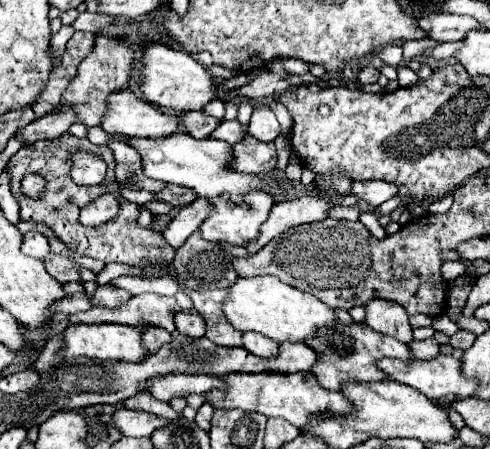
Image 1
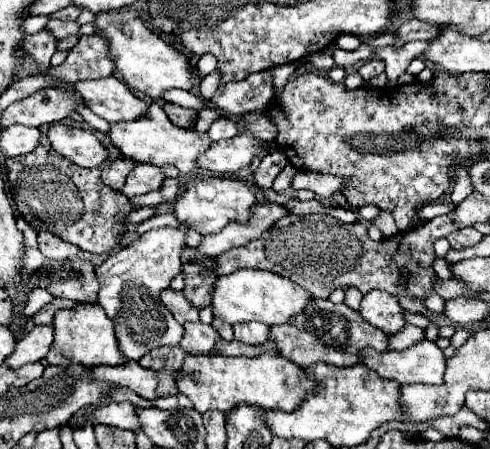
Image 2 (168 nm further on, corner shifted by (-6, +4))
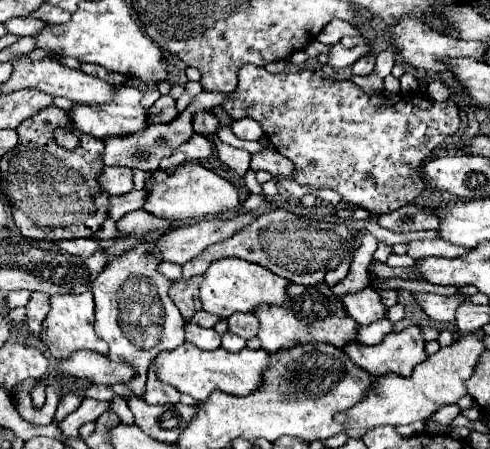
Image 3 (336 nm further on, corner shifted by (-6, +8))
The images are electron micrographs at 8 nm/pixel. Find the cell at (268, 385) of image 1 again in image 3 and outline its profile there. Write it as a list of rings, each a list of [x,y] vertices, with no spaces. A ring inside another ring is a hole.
[[[184,342],[176,350],[160,352],[154,358],[156,376],[160,382],[174,386],[182,394],[190,394],[198,402],[204,402],[212,390],[222,390],[226,394],[234,396],[246,396],[262,384],[262,368],[270,364],[270,356],[266,350],[250,350],[244,348],[240,352],[224,352],[224,348],[218,350],[202,350],[190,342]]]

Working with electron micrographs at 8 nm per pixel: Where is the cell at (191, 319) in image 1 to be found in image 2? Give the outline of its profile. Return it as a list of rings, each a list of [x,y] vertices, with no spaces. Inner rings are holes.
[[[186,322],[184,324],[184,338],[180,342],[182,350],[186,350],[188,354],[208,354],[216,340],[218,340],[218,332],[202,322]]]

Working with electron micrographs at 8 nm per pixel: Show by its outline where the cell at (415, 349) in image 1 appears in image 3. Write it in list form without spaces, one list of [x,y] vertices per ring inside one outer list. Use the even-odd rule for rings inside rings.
[[[378,320],[374,324],[358,328],[358,342],[360,344],[378,344],[388,332],[392,332],[392,322],[390,320]]]

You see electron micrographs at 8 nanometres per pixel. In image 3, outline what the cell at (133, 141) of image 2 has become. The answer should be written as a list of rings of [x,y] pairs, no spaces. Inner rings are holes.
[[[116,86],[114,100],[110,100],[106,104],[96,104],[96,106],[72,104],[72,108],[68,110],[68,118],[70,118],[70,122],[78,130],[82,130],[86,134],[92,134],[96,138],[134,134],[134,132],[144,130],[148,126],[148,122],[146,122],[146,110],[140,106],[140,98],[142,98],[142,92],[138,88],[132,88],[132,86]]]

